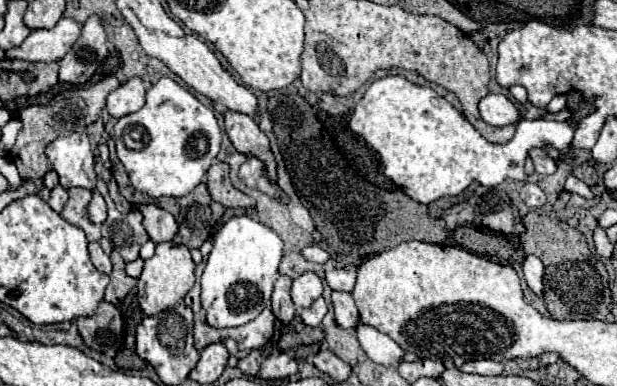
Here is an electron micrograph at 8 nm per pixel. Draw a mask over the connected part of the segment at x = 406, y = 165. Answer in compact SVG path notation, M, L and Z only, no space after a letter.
M395 73L395 75L385 75L375 79L361 101L355 105L351 117L349 117L349 129L357 135L361 135L381 157L385 175L399 187L403 189L413 201L429 205L445 195L459 195L465 191L473 181L485 185L485 187L495 187L501 185L505 179L517 179L525 181L527 175L523 171L527 153L535 147L543 147L543 143L553 145L555 149L565 149L577 131L579 123L565 121L547 121L547 119L521 119L517 125L515 137L507 145L495 145L489 143L481 133L463 117L461 111L457 111L445 97L437 95L431 87L427 85L417 85L409 81L407 77Z

